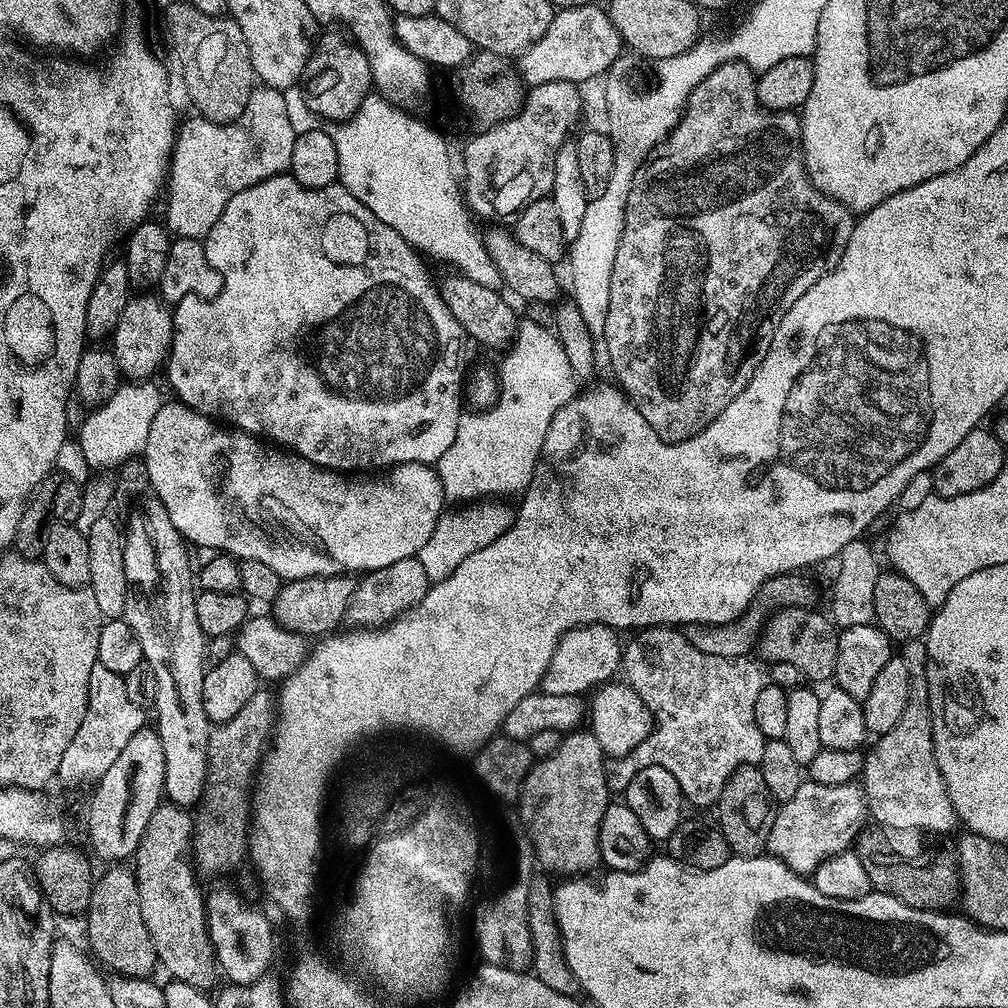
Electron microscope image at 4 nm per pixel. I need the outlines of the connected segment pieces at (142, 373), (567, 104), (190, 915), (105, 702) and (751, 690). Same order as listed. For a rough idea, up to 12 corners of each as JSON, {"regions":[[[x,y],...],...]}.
{"regions":[[[128,300],[110,338],[121,373],[148,378],[172,344],[171,307]],[[570,82],[527,89],[520,111],[464,148],[462,197],[504,222],[554,182],[581,118]],[[161,803],[136,848],[142,922],[171,979],[212,990],[216,952],[190,859]],[[97,662],[86,718],[56,771],[72,788],[99,784],[145,709]],[[672,626],[639,629],[622,676],[653,715],[604,766],[627,793],[650,766],[711,809],[759,765],[765,673],[702,654]]]}

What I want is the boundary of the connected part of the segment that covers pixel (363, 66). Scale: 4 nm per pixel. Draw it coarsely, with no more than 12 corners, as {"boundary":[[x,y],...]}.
{"boundary":[[319,33],[302,91],[321,121],[349,120],[373,91],[355,39]]}

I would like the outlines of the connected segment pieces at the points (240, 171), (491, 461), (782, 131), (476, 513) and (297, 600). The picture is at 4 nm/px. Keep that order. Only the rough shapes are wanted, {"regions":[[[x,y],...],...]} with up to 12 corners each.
{"regions":[[[279,88],[229,124],[179,125],[166,176],[173,237],[199,240],[226,202],[292,167]],[[521,319],[490,408],[434,466],[445,501],[519,497],[578,394],[555,331]],[[719,64],[634,174],[602,344],[670,444],[857,217]],[[513,509],[445,511],[418,558],[430,582],[510,530]],[[352,574],[281,583],[270,612],[282,627],[323,638],[345,623]]]}

